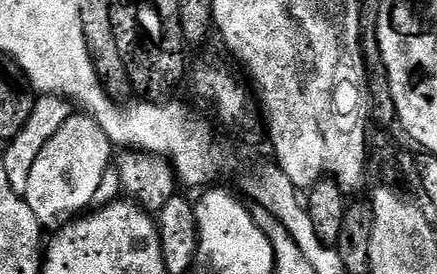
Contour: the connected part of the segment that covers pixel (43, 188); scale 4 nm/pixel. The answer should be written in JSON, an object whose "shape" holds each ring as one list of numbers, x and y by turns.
{"shape":[[85,113,71,114,70,118,64,121,56,135,52,137,32,166,32,173,28,178,27,191,24,194,26,204,36,213,36,221,42,224,43,228,54,229,65,224,71,217,85,212,91,206,90,202,98,195,98,190,102,187,102,178,106,175,106,170,111,170,112,144,110,138,100,129,100,125,95,119,91,119]]}

